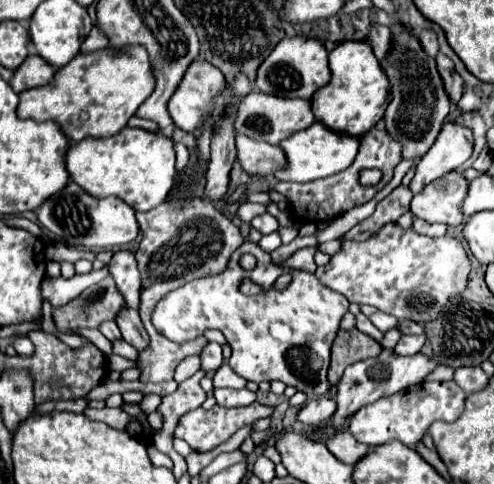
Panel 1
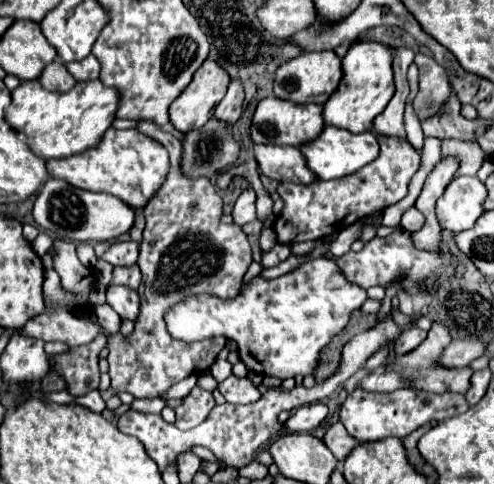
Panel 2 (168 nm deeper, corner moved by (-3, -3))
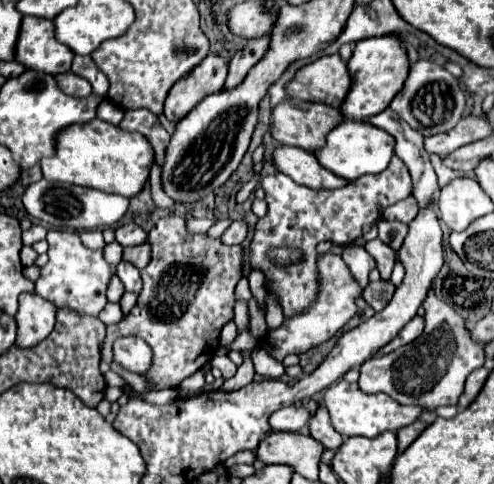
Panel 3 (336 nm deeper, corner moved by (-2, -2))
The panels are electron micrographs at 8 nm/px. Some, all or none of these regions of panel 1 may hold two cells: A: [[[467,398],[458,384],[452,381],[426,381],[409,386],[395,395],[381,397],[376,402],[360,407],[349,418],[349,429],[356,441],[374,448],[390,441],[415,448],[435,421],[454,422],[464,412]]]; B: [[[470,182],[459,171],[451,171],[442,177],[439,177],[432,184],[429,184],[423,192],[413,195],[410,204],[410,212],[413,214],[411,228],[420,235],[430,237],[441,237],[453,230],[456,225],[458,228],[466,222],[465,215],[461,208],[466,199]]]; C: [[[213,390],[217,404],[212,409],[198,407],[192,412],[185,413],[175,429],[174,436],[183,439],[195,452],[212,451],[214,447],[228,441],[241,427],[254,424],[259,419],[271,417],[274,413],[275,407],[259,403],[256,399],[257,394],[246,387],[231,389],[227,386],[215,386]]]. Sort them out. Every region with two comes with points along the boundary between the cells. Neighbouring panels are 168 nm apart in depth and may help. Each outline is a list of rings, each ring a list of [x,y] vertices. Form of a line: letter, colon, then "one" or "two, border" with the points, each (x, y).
A: one
B: two, border (413, 216), (419, 216), (428, 222), (444, 223), (450, 229)
C: two, border (256, 401), (254, 400), (250, 404), (243, 406), (230, 407), (216, 404)

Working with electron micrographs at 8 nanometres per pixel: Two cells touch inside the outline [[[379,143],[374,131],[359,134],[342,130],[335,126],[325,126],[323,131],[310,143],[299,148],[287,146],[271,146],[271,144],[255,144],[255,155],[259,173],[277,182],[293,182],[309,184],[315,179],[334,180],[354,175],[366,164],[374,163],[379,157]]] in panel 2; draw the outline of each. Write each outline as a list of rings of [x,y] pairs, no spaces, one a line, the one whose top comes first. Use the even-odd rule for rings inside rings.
[[[326,125],[310,143],[300,145],[299,150],[307,168],[311,169],[311,173],[315,173],[316,179],[334,180],[354,175],[360,168],[366,167],[366,164],[374,163],[379,157],[380,147],[374,131],[355,134]]]
[[[255,144],[255,155],[259,173],[277,182],[309,184],[315,181],[315,173],[307,168],[299,148]]]

